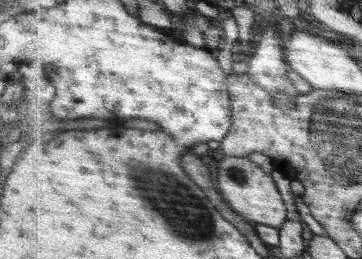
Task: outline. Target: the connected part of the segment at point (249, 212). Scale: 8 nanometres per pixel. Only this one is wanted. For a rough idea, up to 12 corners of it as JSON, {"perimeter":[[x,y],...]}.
{"perimeter":[[226,155],[225,200],[251,222],[289,221],[274,175],[249,157]]}

